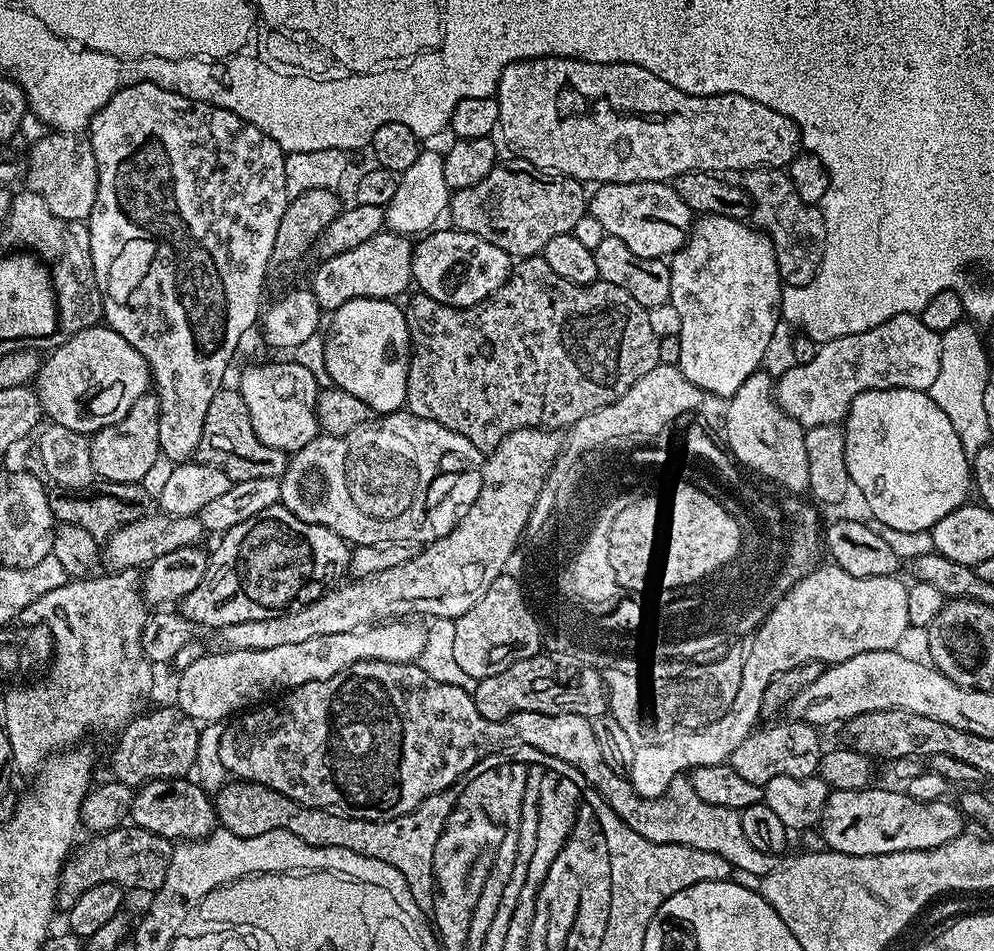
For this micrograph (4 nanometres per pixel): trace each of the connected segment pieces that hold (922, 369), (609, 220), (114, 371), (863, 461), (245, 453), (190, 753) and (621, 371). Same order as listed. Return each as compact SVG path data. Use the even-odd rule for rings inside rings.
M910 312L898 314L865 332L821 343L815 349L816 364L806 360L808 368L802 367L800 363L792 368L784 368L778 379L808 380L818 384L816 392L820 392L818 402L824 410L822 418L827 424L839 425L849 415L853 407L852 399L863 392L904 388L900 390L917 394L931 390L939 372L942 354L940 338L941 333L930 330L930 326L926 326L919 315Z
M655 180L654 182L618 182L617 184L602 184L599 185L595 189L597 192L593 194L591 193L590 199L587 201L586 208L587 211L594 218L598 218L598 222L602 222L602 226L604 227L605 233L609 237L612 236L616 240L621 240L622 243L625 244L626 247L632 251L631 255L635 258L646 258L647 260L658 260L661 258L671 257L673 254L680 251L683 248L684 243L688 240L688 234L692 231L692 226L694 223L694 213L691 208L686 206L686 202L682 202L682 198L678 198L678 194L676 193L675 187L671 183L661 182L659 180Z
M107 326L82 329L80 332L74 333L68 340L62 341L43 357L34 377L34 391L40 399L43 415L47 419L49 416L48 420L52 424L60 424L66 430L81 434L95 434L108 424L117 424L121 417L119 411L84 412L84 403L87 402L91 392L96 392L99 388L112 388L113 394L120 396L121 409L127 410L136 400L149 395L151 384L152 373L147 362L142 358L142 354L138 354L138 350L134 350L134 346L130 346L130 342L126 342L126 338L122 338L122 334L118 334L113 328Z
M932 398L926 399L925 416L913 420L883 420L880 416L863 416L853 411L846 420L846 470L853 489L864 495L877 525L885 524L896 532L927 533L946 514L969 503L968 487L974 484L974 472L968 469L970 457L964 452L962 442L943 409Z
M225 386L218 394L214 394L210 408L206 410L198 456L203 463L211 464L213 468L221 468L242 480L249 480L255 476L279 478L287 470L290 459L285 449L266 446L258 438L258 434L254 434L246 402L240 397L239 391L231 386Z
M183 707L156 708L153 712L146 712L133 716L119 733L120 741L112 756L111 779L127 784L130 780L128 776L136 775L140 776L140 784L149 784L152 780L187 777L198 750L201 729L197 721L191 720Z
M537 254L521 259L513 267L509 278L494 294L490 294L482 302L469 308L455 308L449 304L438 302L430 298L425 292L417 291L416 296L407 297L408 304L404 308L404 317L408 323L408 336L412 339L412 354L408 362L408 385L406 386L407 411L427 420L438 422L474 442L474 446L481 450L497 448L504 441L504 437L514 430L523 428L547 428L549 430L564 430L578 422L582 417L597 411L599 408L610 406L611 403L622 398L630 386L650 370L654 370L659 360L660 337L650 330L648 309L643 308L636 299L628 293L623 283L611 284L605 278L598 278L593 284L575 284L566 282L546 266L543 255Z

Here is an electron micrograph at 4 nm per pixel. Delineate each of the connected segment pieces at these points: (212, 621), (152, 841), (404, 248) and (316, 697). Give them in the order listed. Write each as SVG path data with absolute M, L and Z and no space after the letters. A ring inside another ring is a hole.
M281 503L262 510L262 514L254 514L254 518L246 518L246 522L238 522L238 526L223 533L219 540L220 545L208 556L208 569L202 582L198 582L198 586L194 586L194 590L178 604L180 615L194 626L201 624L204 628L219 630L238 622L278 618L284 612L314 602L341 579L340 575L348 572L348 541L334 534L334 530L326 530L326 526L306 524L302 518L294 518Z
M135 826L104 830L94 836L96 837L89 844L80 844L64 865L58 897L61 905L73 904L86 890L98 886L99 883L118 884L124 890L141 888L142 891L148 892L147 894L155 894L159 890L170 867L173 841Z
M382 230L374 238L362 242L362 246L354 246L354 250L323 257L312 276L310 291L320 309L328 314L342 306L342 302L350 302L354 298L391 300L400 298L400 295L403 297L409 291L408 284L410 288L413 283L413 247L413 241L409 237L399 232Z
M359 660L338 670L338 674L330 678L306 682L297 688L287 689L280 695L275 697L277 700L273 704L261 703L229 719L223 725L224 733L219 743L219 757L222 758L227 775L240 782L252 781L269 787L270 790L277 791L307 808L324 808L327 812L336 812L339 816L349 816L355 820L393 820L402 814L410 814L426 798L446 790L455 780L462 778L466 770L470 770L475 764L482 762L482 758L488 756L488 748L492 748L492 744L500 744L500 740L508 736L508 728L496 728L497 721L488 721L478 712L473 693L458 686L447 685L446 682L435 681L416 662L391 664L381 660Z

